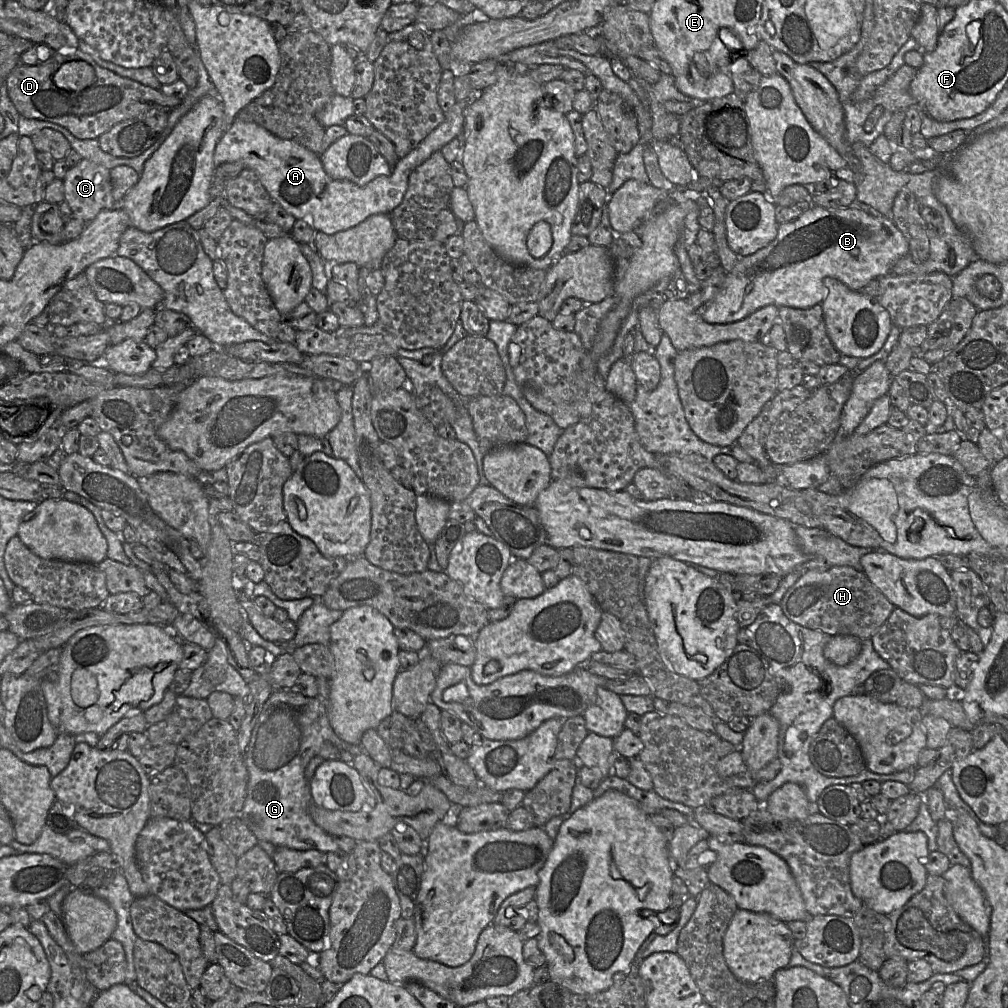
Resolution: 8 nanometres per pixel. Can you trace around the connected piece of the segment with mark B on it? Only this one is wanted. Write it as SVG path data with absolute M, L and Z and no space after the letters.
M812 206L796 220L779 224L776 238L766 247L739 257L733 269L726 273L721 290L701 316L711 324L726 324L742 320L767 305L810 308L821 304L825 298L824 278L837 279L849 289L861 291L872 279L889 274L894 263L908 253L909 244L891 219L872 216L858 207L827 209Z

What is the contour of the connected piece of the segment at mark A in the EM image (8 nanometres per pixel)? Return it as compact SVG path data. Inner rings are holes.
M478 92L457 102L444 121L407 156L393 166L390 176L378 176L365 186L347 180L336 180L326 172L320 156L292 140L279 138L265 128L238 117L219 139L214 152L215 168L228 162L242 162L253 170L274 202L279 203L296 219L306 221L314 230L326 234L348 230L375 214L390 214L399 206L408 188L412 171L433 153L463 132L464 109L478 97Z

